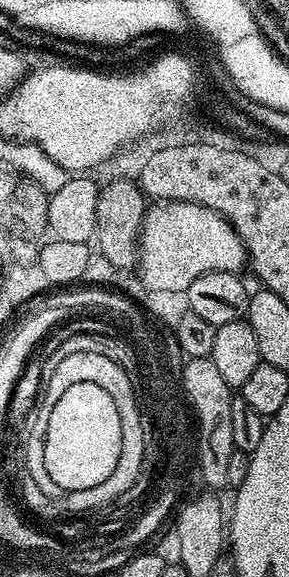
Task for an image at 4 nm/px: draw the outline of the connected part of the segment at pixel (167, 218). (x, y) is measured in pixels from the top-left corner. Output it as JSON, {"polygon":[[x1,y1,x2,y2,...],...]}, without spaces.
{"polygon":[[154,201,146,209,139,245,139,261,135,270,141,273,146,291,185,291,201,274,212,270,246,269,247,255,241,237,223,217,197,202]]}

